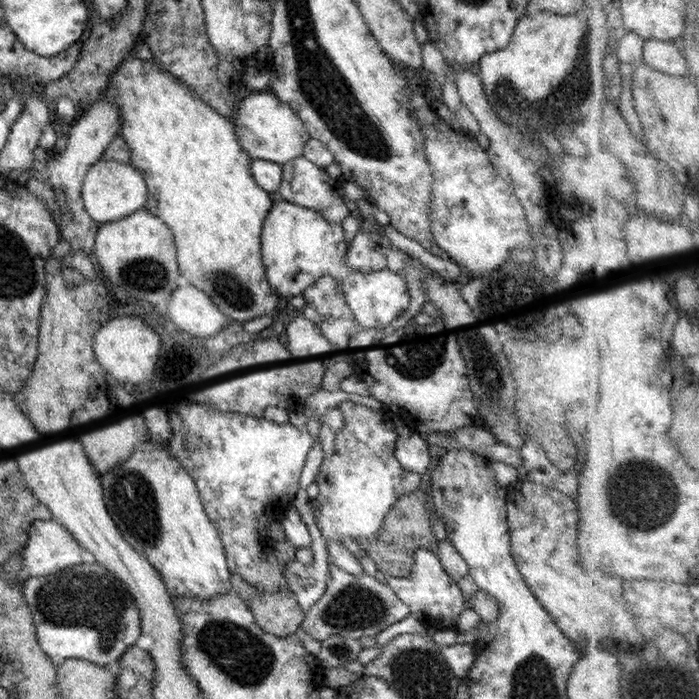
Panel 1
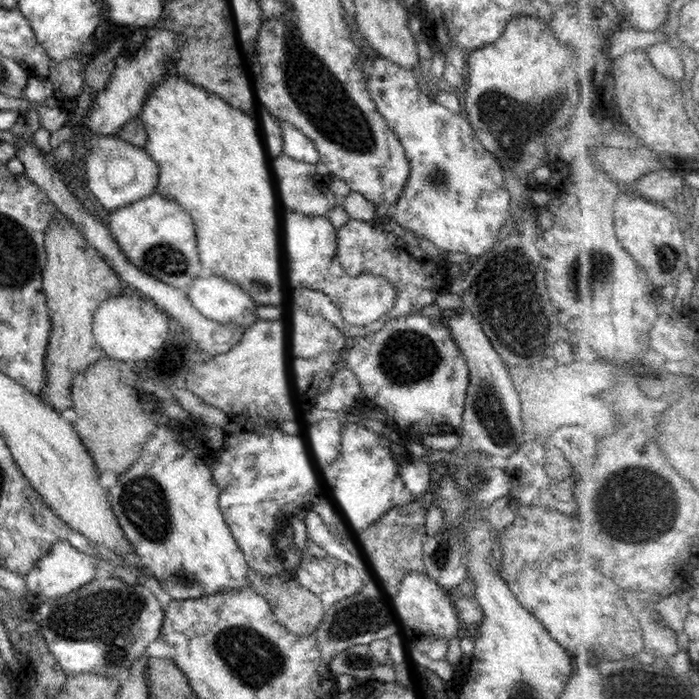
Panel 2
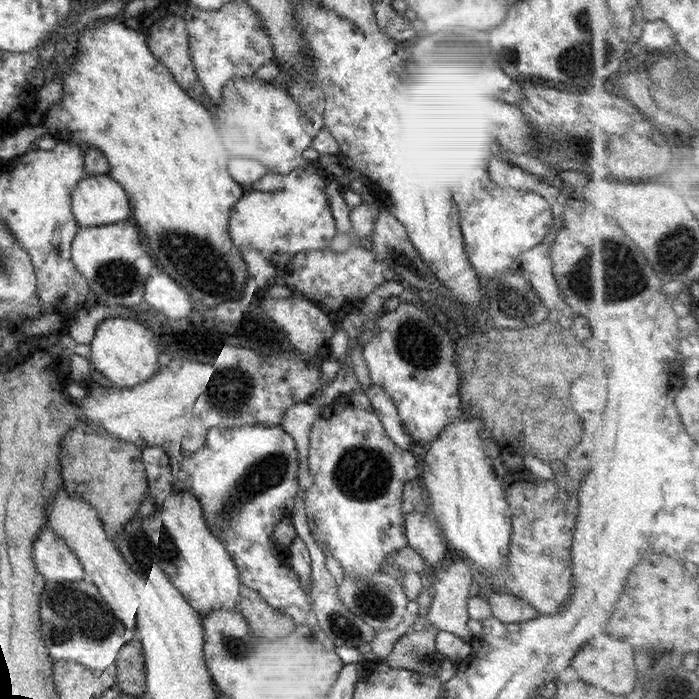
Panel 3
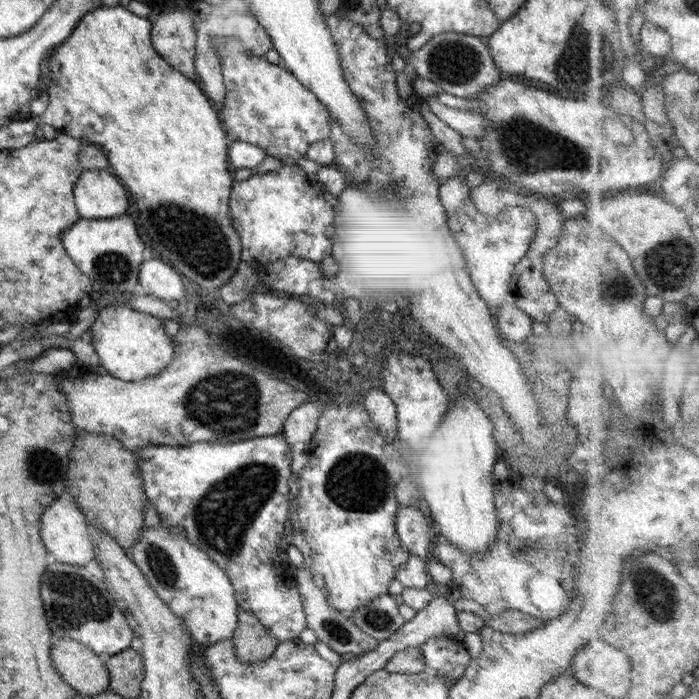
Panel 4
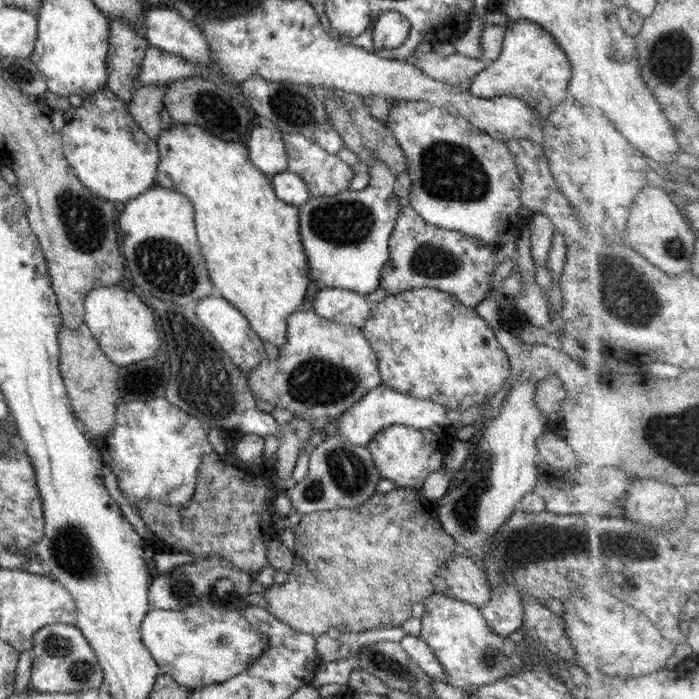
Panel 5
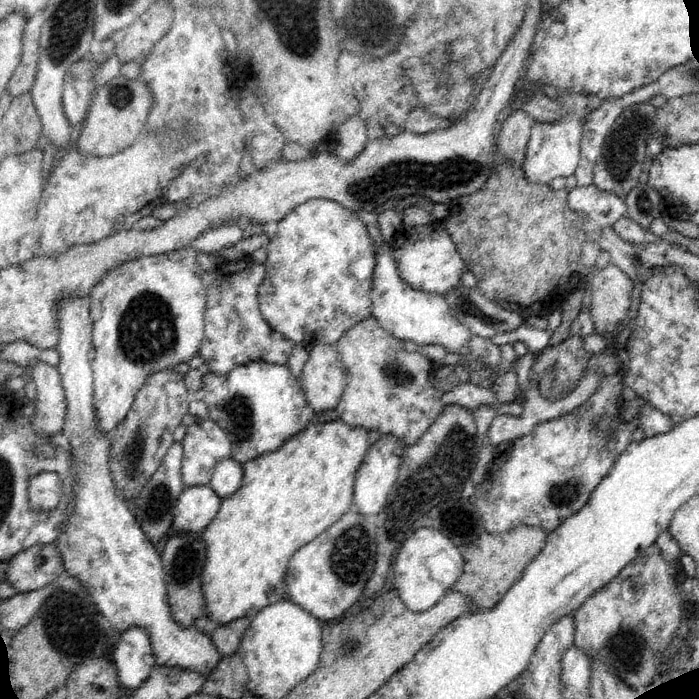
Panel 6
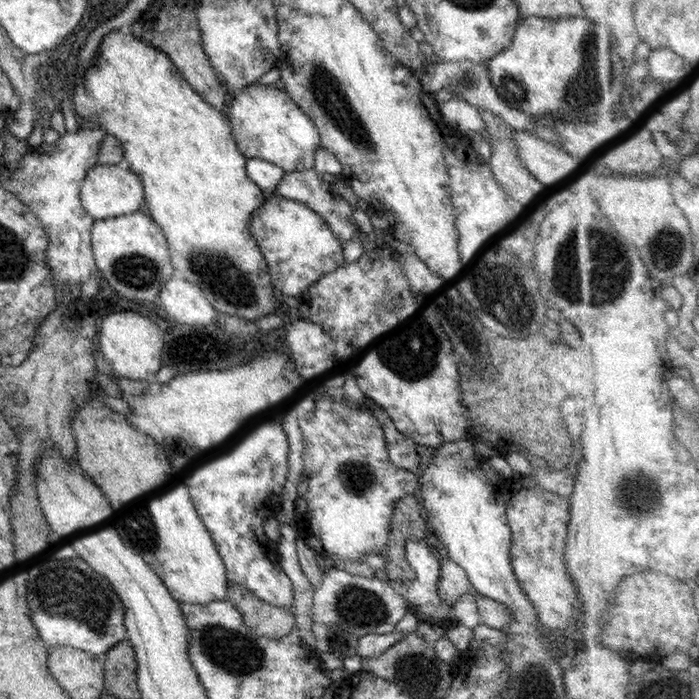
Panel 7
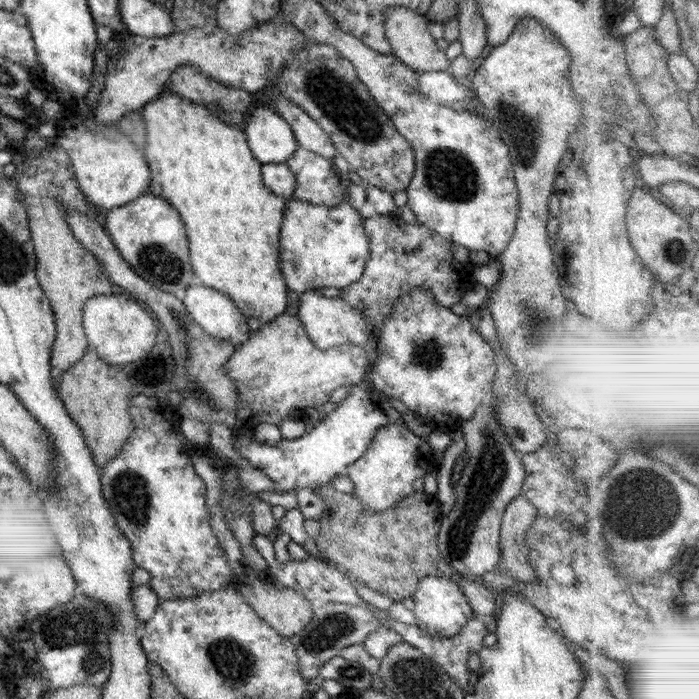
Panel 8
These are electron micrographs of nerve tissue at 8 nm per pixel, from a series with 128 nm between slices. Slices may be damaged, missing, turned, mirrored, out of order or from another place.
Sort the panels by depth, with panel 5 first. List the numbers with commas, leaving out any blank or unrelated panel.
5, 6, 8, 2, 1, 7, 3, 4

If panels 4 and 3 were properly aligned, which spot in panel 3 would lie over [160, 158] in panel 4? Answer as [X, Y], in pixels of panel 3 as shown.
[156, 168]

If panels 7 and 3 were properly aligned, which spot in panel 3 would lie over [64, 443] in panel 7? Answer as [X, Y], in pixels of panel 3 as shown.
[54, 445]

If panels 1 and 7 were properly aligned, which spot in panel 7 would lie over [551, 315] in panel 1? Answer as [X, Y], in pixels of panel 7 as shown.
[550, 325]

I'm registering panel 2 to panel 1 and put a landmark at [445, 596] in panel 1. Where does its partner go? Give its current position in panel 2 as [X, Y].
[432, 608]

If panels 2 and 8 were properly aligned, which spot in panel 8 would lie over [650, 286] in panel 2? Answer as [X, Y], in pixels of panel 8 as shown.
[659, 284]

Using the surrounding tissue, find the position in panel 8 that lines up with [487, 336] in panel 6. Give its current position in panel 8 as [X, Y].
[304, 480]

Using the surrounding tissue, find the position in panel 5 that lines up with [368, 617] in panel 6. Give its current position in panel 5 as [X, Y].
[99, 254]

